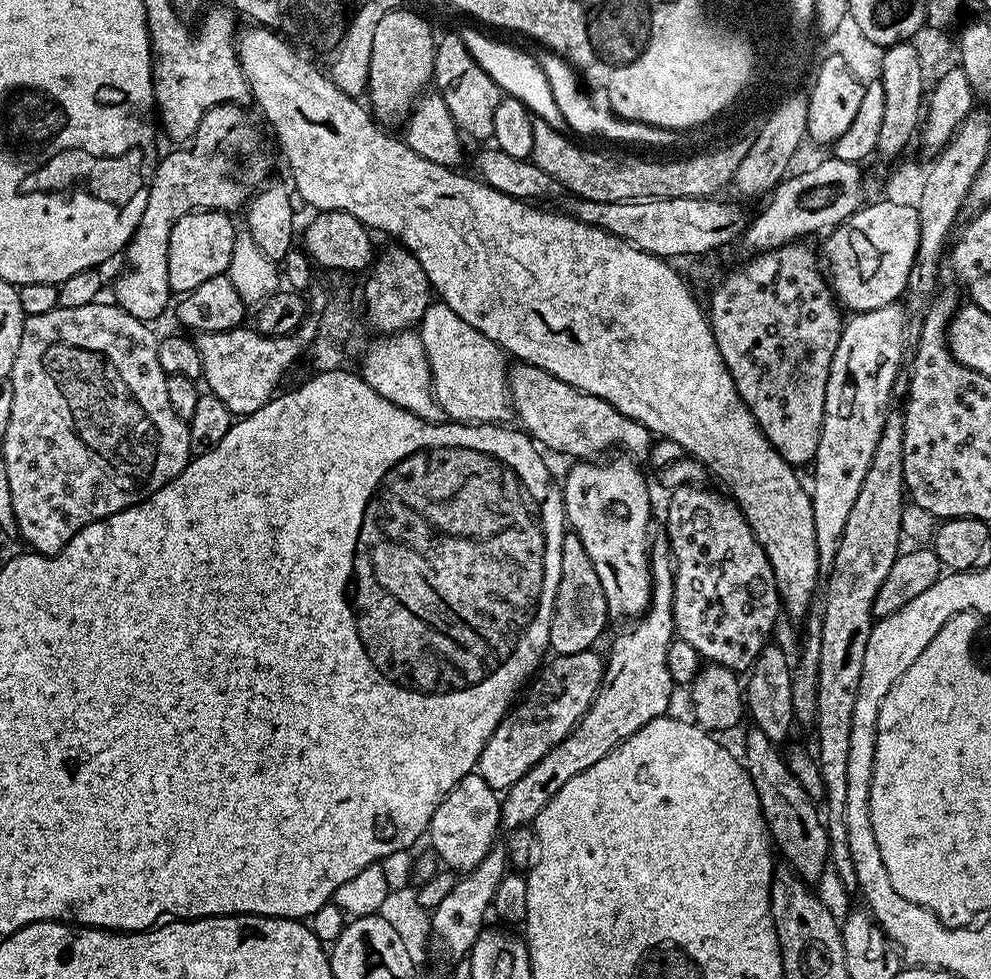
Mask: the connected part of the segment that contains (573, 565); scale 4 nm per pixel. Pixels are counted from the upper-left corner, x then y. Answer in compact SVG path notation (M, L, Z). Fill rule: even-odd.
M575 534L565 535L562 542L562 574L558 578L558 590L552 607L548 647L557 656L595 649L596 639L603 634L608 623L606 594L602 594L602 582L598 582L590 554L586 554L586 546L582 546Z

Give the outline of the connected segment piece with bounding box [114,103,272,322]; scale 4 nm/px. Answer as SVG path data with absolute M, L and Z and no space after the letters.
M239 103L216 104L200 119L196 133L187 143L176 146L169 156L159 157L148 186L146 210L142 210L142 218L134 230L132 239L126 245L128 269L116 280L114 300L122 310L126 310L126 314L145 322L156 322L156 319L167 310L168 296L173 295L168 278L168 239L170 230L174 222L178 222L178 218L193 210L215 210L236 214L236 211L239 208L241 211L257 189L269 179L268 167L272 164L272 156L268 153L268 144L264 141L259 126L240 108L243 107Z

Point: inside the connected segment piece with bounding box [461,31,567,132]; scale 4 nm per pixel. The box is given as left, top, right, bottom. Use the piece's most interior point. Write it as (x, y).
(517, 74)

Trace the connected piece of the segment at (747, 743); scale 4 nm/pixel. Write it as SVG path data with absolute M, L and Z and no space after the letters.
M755 730L744 740L742 763L748 769L748 777L758 794L760 815L767 831L772 831L780 852L795 872L809 882L815 882L829 867L829 841L825 828L825 817L818 804L799 785L798 778L791 773L781 749L766 738L766 734Z

